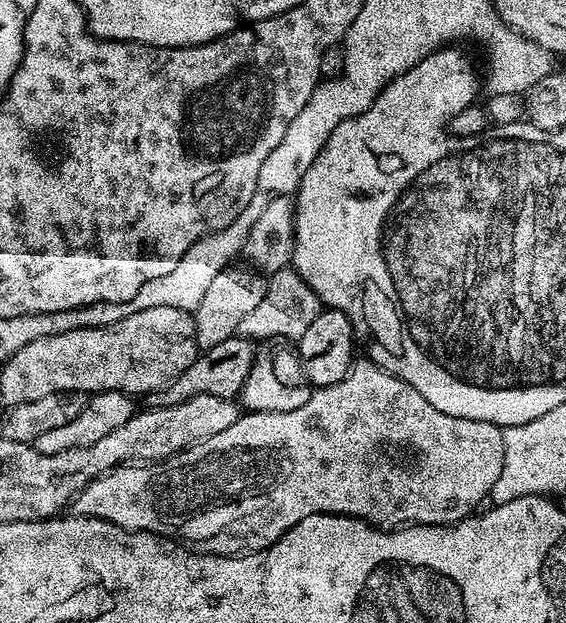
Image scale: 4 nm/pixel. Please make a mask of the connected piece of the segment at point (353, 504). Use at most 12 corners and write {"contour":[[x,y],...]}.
{"contour":[[357,360],[77,495],[236,556],[299,520],[464,522],[502,427]]}

